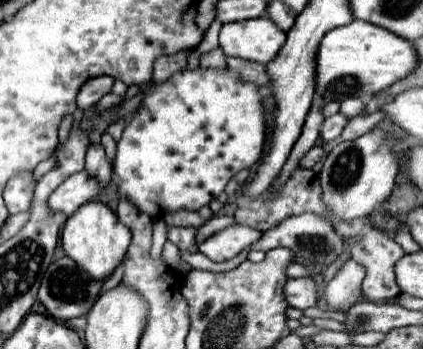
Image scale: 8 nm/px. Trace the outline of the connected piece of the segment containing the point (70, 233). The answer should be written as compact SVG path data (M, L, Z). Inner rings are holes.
M89 201L81 205L65 221L61 241L67 257L73 257L73 261L77 261L77 265L81 265L81 269L85 269L93 279L107 279L127 253L127 247L131 243L131 233L117 219L117 213L113 209L109 209L105 203Z

